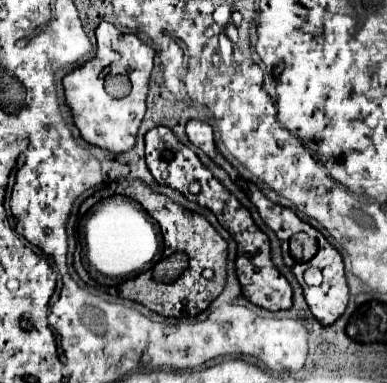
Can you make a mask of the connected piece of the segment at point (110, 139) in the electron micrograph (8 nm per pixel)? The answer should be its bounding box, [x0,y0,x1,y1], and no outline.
[62,21,154,153]

